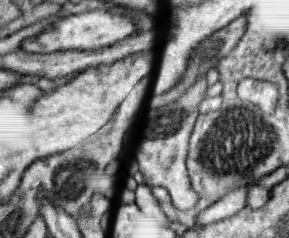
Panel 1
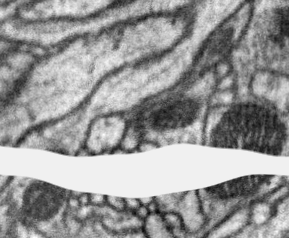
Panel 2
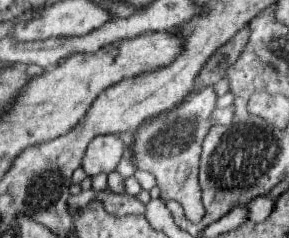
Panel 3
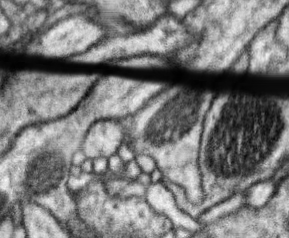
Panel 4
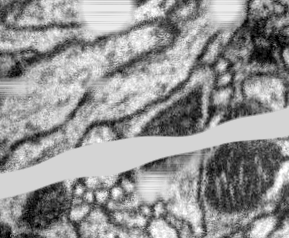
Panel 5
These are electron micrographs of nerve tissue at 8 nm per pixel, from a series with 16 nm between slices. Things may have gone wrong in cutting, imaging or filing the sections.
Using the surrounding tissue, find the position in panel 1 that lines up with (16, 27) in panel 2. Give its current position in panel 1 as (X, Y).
(19, 59)

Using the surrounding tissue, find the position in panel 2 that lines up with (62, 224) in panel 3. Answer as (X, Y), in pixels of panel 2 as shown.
(61, 235)

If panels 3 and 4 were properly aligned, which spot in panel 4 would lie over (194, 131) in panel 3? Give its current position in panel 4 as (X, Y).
(195, 107)

